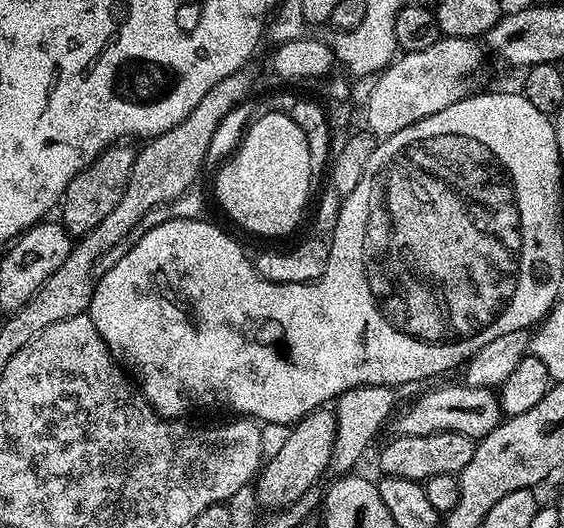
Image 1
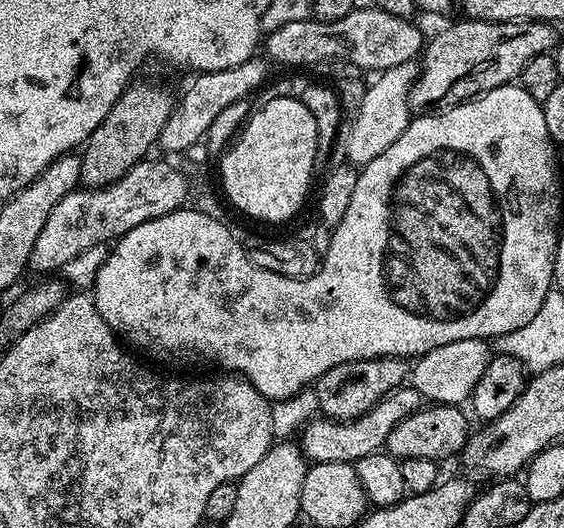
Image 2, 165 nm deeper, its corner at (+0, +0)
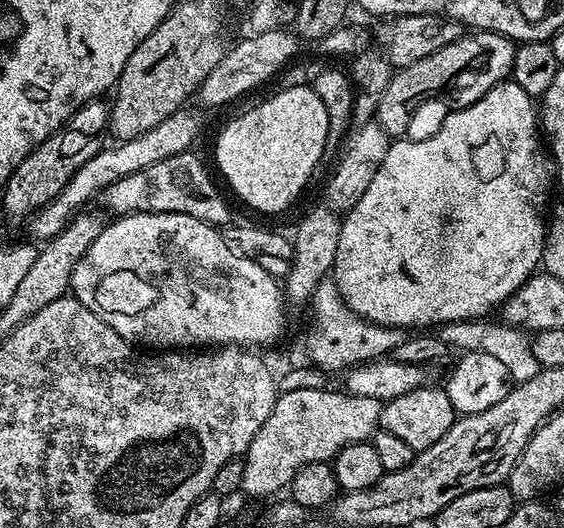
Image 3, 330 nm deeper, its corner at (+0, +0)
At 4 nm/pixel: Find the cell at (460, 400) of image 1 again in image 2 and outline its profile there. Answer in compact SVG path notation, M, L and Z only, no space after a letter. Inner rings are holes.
M405 386L394 390L378 406L366 410L353 420L341 420L339 422L327 418L312 420L298 436L300 451L309 461L321 464L322 462L346 462L355 465L358 458L366 458L366 454L379 452L384 448L386 438L390 438L390 430L402 422L402 418L410 418L422 406L420 391L411 386ZM304 430L304 433L303 433Z

